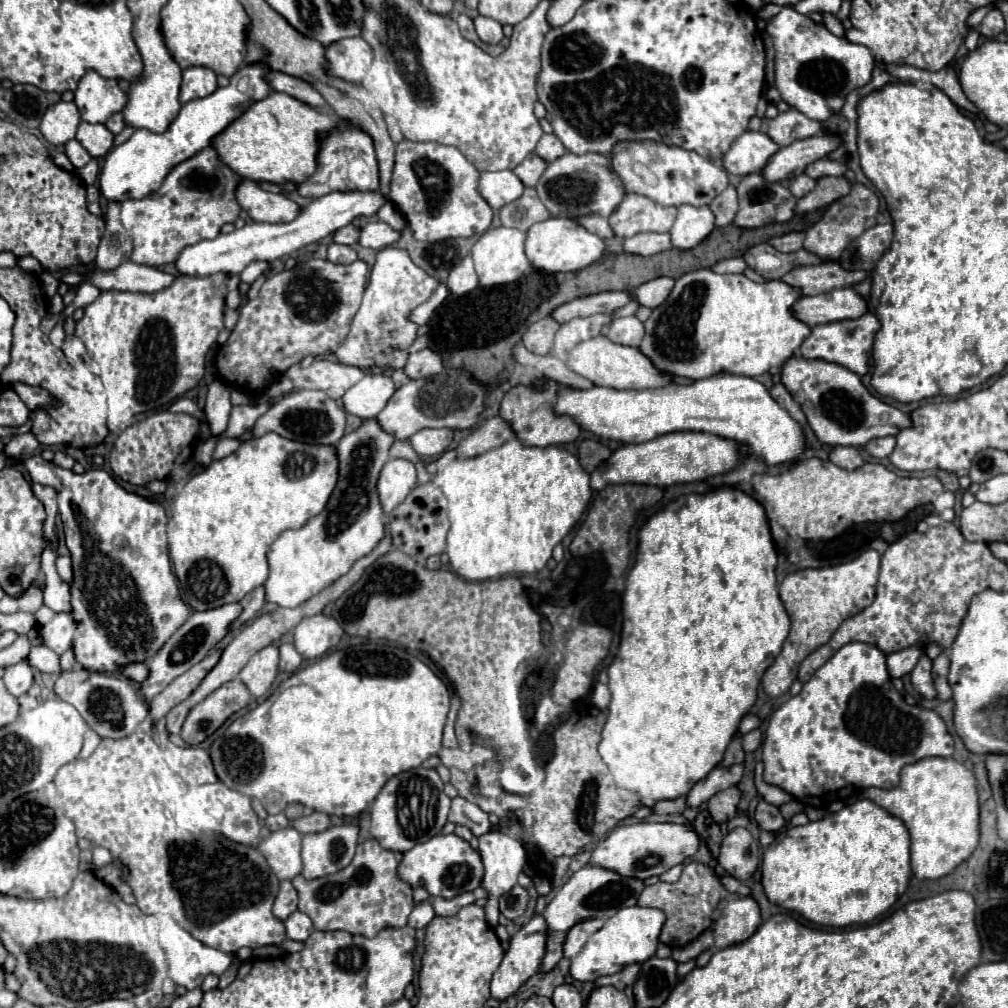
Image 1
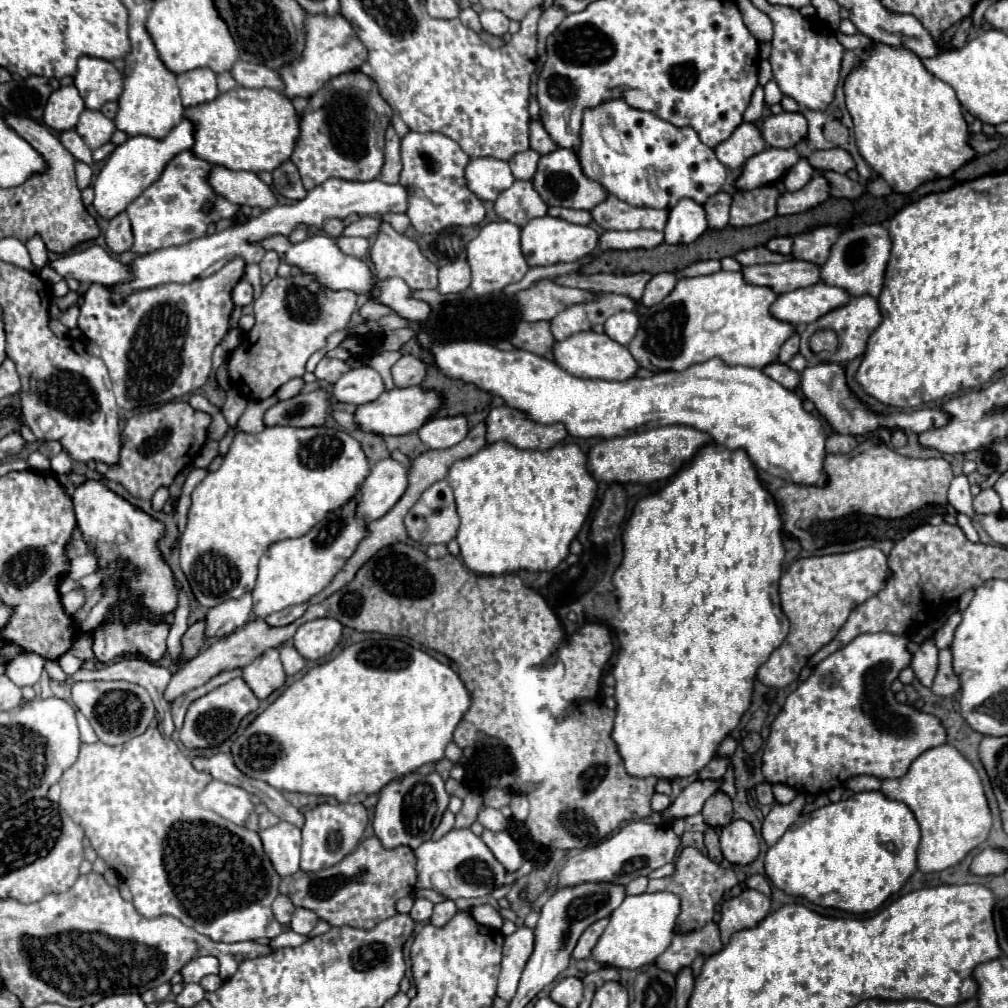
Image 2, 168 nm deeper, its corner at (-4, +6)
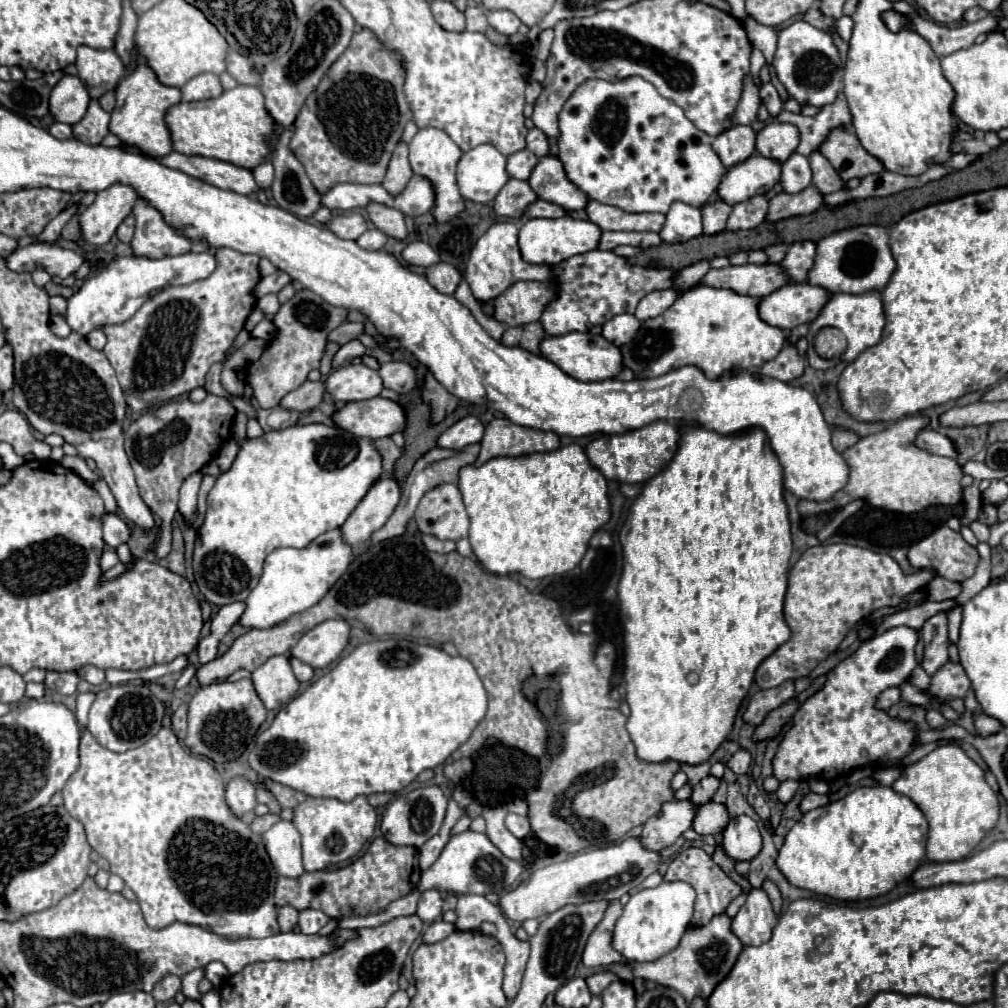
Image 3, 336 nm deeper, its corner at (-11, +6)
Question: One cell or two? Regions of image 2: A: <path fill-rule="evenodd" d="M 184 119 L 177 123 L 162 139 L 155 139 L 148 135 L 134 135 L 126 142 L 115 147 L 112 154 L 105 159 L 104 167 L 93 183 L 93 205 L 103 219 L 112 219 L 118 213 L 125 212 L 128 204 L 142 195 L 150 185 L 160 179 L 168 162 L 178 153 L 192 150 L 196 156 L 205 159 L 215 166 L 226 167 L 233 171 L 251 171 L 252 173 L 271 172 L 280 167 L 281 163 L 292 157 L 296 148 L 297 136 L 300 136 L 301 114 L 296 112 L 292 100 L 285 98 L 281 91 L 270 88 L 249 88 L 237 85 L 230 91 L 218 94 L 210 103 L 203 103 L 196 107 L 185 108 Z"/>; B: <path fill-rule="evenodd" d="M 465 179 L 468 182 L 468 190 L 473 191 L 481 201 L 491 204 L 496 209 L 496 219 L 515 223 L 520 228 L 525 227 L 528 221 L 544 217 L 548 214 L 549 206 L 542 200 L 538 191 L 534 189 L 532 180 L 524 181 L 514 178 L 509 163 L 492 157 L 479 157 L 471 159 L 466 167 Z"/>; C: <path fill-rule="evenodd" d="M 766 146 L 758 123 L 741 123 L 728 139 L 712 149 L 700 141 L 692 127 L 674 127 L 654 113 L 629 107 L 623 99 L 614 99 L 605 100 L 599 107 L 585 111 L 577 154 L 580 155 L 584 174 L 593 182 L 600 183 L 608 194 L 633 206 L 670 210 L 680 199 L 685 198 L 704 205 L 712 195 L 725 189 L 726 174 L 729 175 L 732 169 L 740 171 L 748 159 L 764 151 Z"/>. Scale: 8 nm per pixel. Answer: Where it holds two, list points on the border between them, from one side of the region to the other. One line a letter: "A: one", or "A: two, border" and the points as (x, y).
A: two, border (185, 117), (195, 128), (192, 149)
B: two, border (517, 180), (502, 190), (491, 204)
C: two, border (714, 149), (715, 156), (729, 171)

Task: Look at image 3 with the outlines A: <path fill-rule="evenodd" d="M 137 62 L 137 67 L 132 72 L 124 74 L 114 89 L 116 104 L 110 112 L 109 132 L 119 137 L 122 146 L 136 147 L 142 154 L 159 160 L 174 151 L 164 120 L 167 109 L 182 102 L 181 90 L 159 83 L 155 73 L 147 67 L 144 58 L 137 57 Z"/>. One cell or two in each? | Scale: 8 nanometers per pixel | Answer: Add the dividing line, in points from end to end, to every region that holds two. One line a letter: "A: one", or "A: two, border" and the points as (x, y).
A: one

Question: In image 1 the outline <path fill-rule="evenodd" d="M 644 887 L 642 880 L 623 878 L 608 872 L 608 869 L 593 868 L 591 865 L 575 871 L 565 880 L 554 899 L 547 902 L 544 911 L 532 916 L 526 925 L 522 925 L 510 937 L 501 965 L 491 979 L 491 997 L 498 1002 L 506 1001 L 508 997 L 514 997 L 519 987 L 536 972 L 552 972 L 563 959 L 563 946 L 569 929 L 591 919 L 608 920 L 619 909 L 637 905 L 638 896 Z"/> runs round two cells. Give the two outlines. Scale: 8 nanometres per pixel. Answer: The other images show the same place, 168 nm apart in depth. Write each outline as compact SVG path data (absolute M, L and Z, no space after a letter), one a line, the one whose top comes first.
M591 865L582 867L567 878L562 889L556 893L552 901L548 901L541 913L544 917L546 931L546 949L540 963L539 973L552 972L558 962L563 959L563 946L566 942L568 930L574 925L591 919L608 920L619 909L637 905L638 896L644 890L642 880L636 878L623 878L608 869L593 868Z
M540 914L532 916L526 925L522 925L510 937L501 965L498 966L498 970L494 972L491 979L490 990L493 999L502 1002L510 996L514 997L519 987L536 972L539 972L540 963L546 949L546 931L544 917Z

